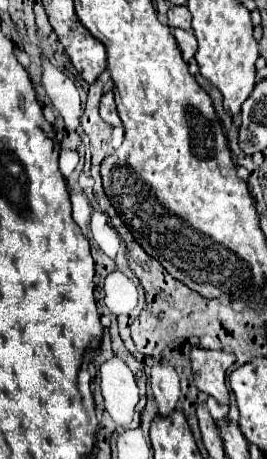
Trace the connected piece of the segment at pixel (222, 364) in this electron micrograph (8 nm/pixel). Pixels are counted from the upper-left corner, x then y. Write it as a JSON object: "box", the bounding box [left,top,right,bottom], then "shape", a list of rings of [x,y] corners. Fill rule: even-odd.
{"box":[190,347,236,405],"shape":[[[192,347],[190,359],[196,387],[206,395],[212,395],[220,405],[228,405],[230,395],[226,389],[226,371],[236,361],[234,355]]]}

